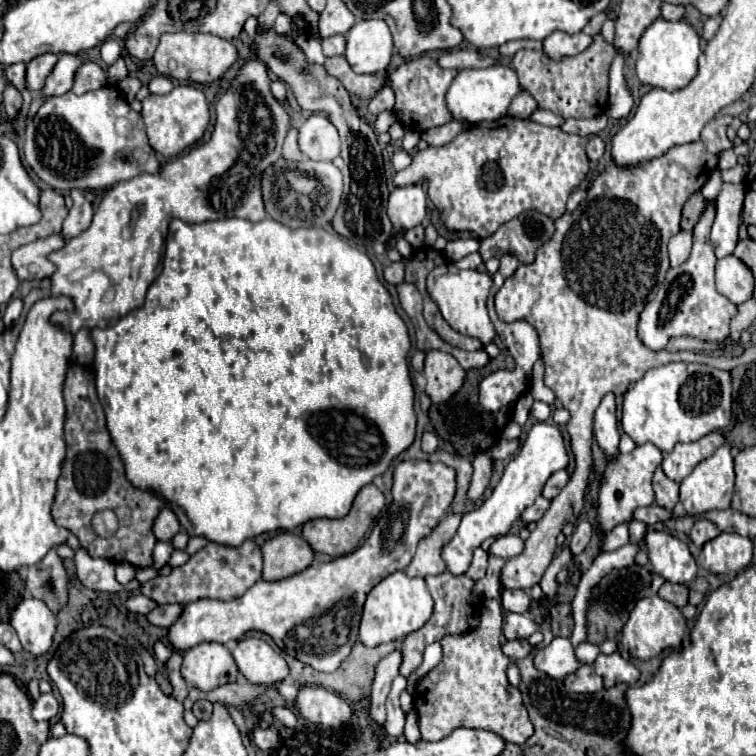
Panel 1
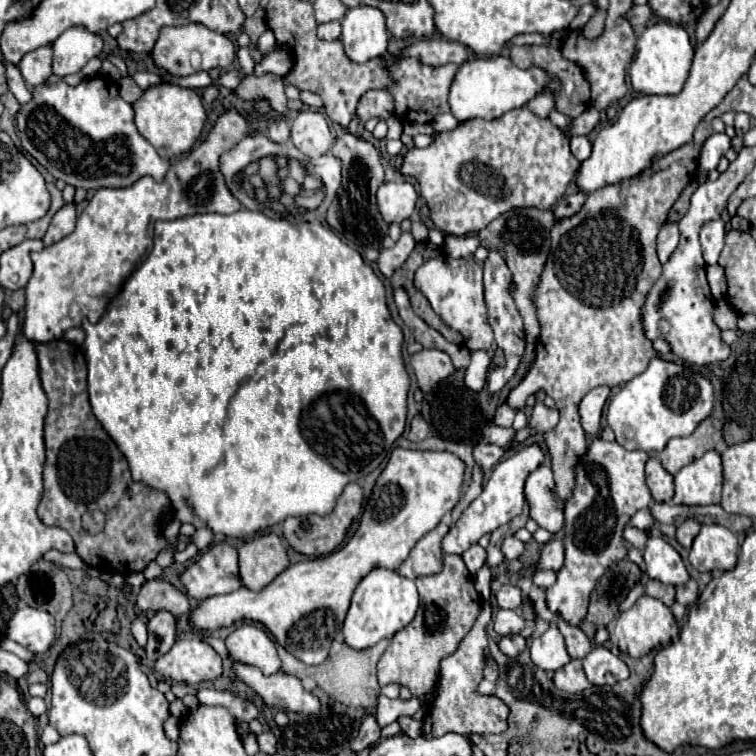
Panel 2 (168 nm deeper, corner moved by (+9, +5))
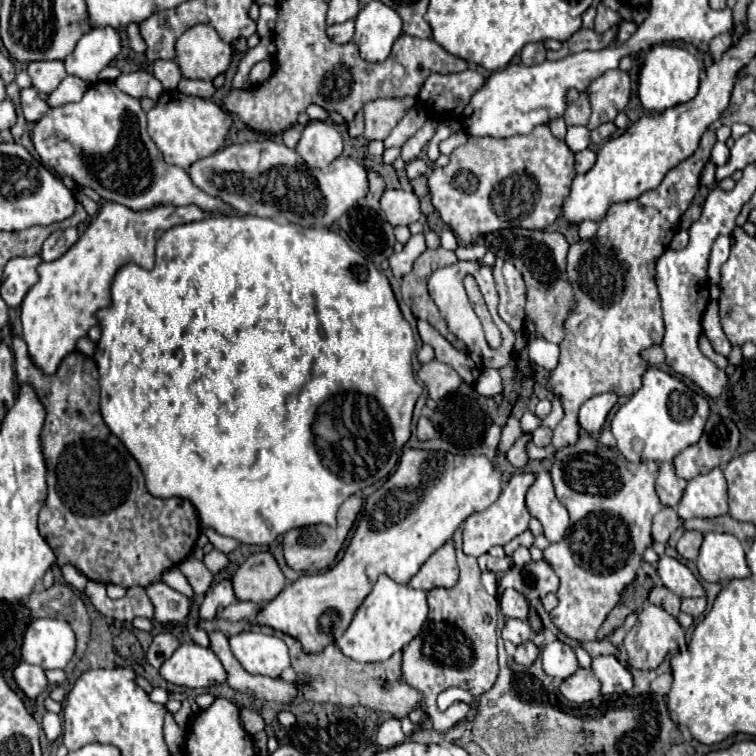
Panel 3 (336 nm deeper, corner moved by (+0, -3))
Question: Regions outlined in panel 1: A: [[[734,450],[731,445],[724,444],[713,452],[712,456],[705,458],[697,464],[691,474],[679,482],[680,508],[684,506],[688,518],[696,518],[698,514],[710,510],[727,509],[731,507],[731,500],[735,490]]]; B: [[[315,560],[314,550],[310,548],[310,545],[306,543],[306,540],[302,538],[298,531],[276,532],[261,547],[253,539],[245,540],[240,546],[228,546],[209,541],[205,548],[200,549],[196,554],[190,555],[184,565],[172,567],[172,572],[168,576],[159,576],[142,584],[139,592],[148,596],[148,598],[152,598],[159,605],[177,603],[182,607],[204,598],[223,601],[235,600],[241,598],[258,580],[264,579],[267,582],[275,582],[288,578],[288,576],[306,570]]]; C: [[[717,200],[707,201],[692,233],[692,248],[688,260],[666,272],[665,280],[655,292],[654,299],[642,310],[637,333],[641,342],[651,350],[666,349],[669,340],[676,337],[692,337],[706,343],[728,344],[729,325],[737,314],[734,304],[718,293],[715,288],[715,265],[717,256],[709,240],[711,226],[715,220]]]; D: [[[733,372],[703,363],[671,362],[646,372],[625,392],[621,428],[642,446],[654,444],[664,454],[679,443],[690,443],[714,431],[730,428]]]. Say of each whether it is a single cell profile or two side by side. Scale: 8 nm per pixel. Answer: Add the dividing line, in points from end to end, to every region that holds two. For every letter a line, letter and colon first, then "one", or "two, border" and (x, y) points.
A: one
B: two, border (261, 547), (262, 563), (262, 578)
C: one
D: one

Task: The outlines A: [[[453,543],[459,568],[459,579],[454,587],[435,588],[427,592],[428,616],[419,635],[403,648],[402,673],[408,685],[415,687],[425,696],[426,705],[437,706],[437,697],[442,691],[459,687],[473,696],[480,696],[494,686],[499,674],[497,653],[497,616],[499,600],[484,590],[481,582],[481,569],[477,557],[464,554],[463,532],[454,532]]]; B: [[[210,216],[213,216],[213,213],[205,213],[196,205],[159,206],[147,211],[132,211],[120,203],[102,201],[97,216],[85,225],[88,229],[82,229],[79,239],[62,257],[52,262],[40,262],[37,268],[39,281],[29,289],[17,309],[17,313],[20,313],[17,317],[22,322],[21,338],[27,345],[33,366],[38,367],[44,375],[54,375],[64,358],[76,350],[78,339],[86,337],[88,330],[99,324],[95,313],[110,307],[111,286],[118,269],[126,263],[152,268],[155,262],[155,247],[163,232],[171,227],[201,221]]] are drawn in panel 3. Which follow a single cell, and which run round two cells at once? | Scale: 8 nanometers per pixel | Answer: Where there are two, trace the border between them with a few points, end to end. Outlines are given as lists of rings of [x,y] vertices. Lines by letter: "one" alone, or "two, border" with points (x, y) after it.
A: one
B: one

